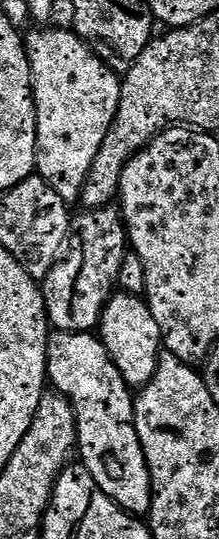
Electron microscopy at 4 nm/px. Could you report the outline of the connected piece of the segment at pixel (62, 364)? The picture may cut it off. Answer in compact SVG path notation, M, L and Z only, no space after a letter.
M52 331L47 341L47 379L50 387L70 401L75 409L75 425L79 435L77 456L83 459L80 460L82 467L87 469L93 482L105 490L107 497L117 507L136 518L146 517L151 511L151 475L141 450L141 442L137 438L137 430L131 423L135 419L135 396L121 370L117 370L102 339L89 332Z

